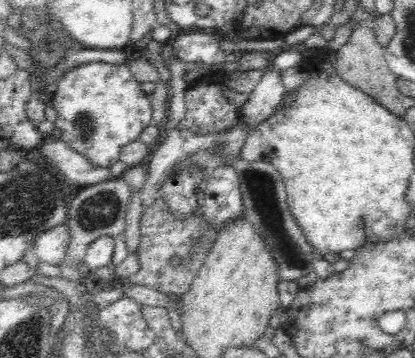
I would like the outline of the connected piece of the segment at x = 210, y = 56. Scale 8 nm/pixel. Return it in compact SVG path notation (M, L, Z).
M181 31L171 41L176 58L211 66L225 62L227 52L221 50L216 33Z

